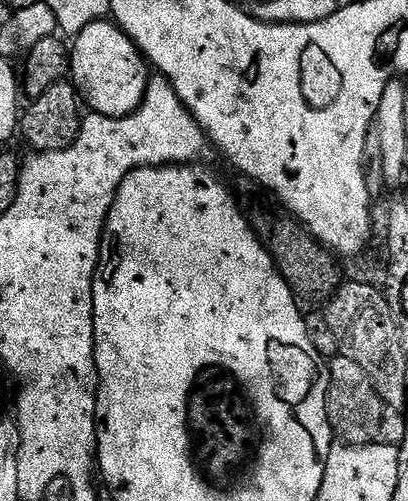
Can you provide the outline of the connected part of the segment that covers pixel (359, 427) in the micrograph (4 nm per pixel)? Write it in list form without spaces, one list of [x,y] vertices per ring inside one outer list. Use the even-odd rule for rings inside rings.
[[[338,354],[328,363],[328,386],[326,388],[326,408],[330,418],[330,428],[334,431],[335,440],[347,443],[350,447],[366,447],[375,442],[382,431],[382,410],[384,404],[372,377],[356,365],[356,361],[348,361],[348,357]]]

